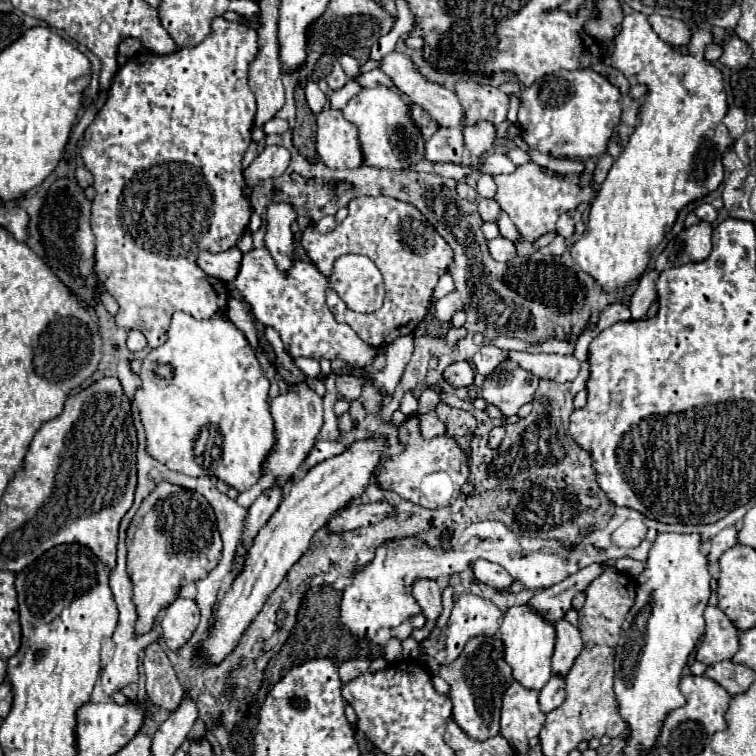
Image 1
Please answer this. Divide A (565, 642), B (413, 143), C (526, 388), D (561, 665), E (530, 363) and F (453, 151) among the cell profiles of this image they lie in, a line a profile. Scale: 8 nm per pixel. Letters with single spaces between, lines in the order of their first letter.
A D
B
C
E
F

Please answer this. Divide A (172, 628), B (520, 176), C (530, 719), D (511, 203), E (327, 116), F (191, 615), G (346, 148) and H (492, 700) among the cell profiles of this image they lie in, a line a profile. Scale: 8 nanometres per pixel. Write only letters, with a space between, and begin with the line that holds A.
A F
B D
C
E G
H

